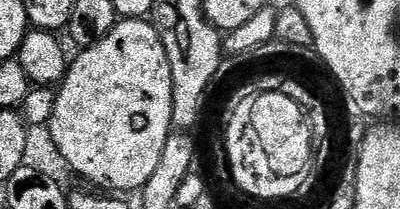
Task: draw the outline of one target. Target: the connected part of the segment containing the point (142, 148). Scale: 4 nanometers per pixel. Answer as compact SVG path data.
M121 18L108 35L102 37L97 43L90 44L79 52L80 56L73 58L68 64L68 72L64 75L64 82L59 84L56 100L54 101L54 117L50 117L47 127L54 137L54 145L58 145L58 153L68 162L69 168L76 171L84 179L89 179L89 184L100 189L107 189L112 193L128 193L124 191L139 192L154 177L154 169L158 169L158 161L162 161L162 149L166 149L168 136L173 134L172 126L172 70L170 61L166 57L164 43L160 39L160 32L156 29L155 22L143 19Z

